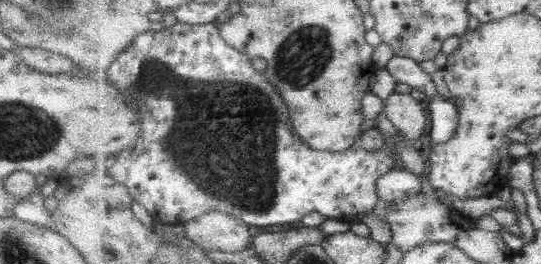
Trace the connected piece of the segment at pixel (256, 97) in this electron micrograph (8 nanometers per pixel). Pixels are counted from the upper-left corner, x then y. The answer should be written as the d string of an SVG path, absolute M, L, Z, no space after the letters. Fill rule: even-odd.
M176 23L174 26L163 29L157 33L150 31L138 34L134 41L127 46L121 54L117 54L117 58L113 60L113 64L107 70L108 78L111 85L115 89L121 89L122 94L126 97L127 102L139 108L139 116L143 118L143 135L139 137L139 142L135 145L127 147L125 151L121 151L118 155L111 156L91 156L73 159L67 166L64 175L76 175L91 172L107 172L107 175L115 177L121 184L126 185L134 196L135 202L143 205L153 216L155 223L163 225L182 225L184 226L190 220L195 220L198 216L213 212L227 212L233 216L244 220L251 226L273 226L273 224L291 224L291 222L299 222L303 220L305 215L312 212L318 212L328 219L333 218L339 221L357 222L359 215L365 215L367 212L375 208L375 204L379 202L378 184L379 179L383 178L391 169L400 167L399 152L397 145L399 143L410 142L409 138L405 138L399 128L395 128L395 124L387 118L385 113L380 114L378 120L379 130L385 139L383 150L365 150L361 147L349 148L343 152L331 152L315 150L314 148L299 148L299 144L303 144L303 140L295 134L294 122L291 122L289 116L289 105L285 103L282 94L278 92L275 86L271 85L269 79L262 71L257 71L251 64L251 57L245 51L236 49L231 46L223 37L222 31L218 24L197 24L189 25L186 23Z

